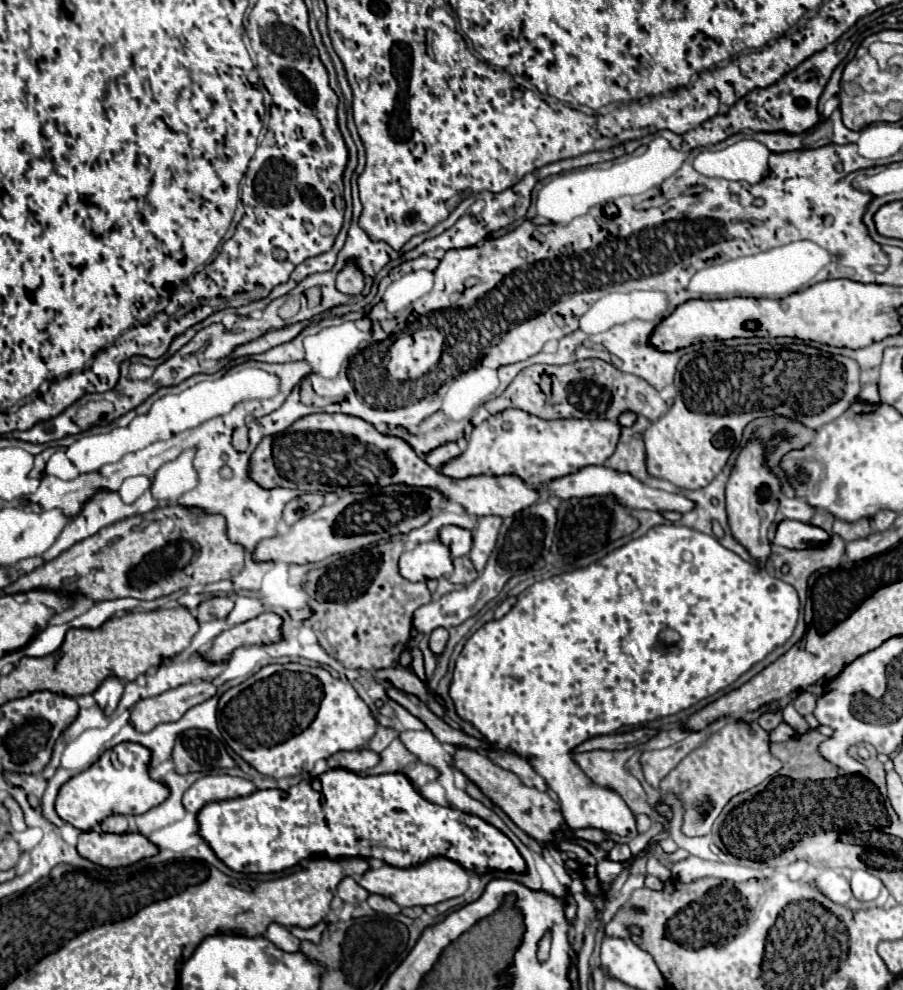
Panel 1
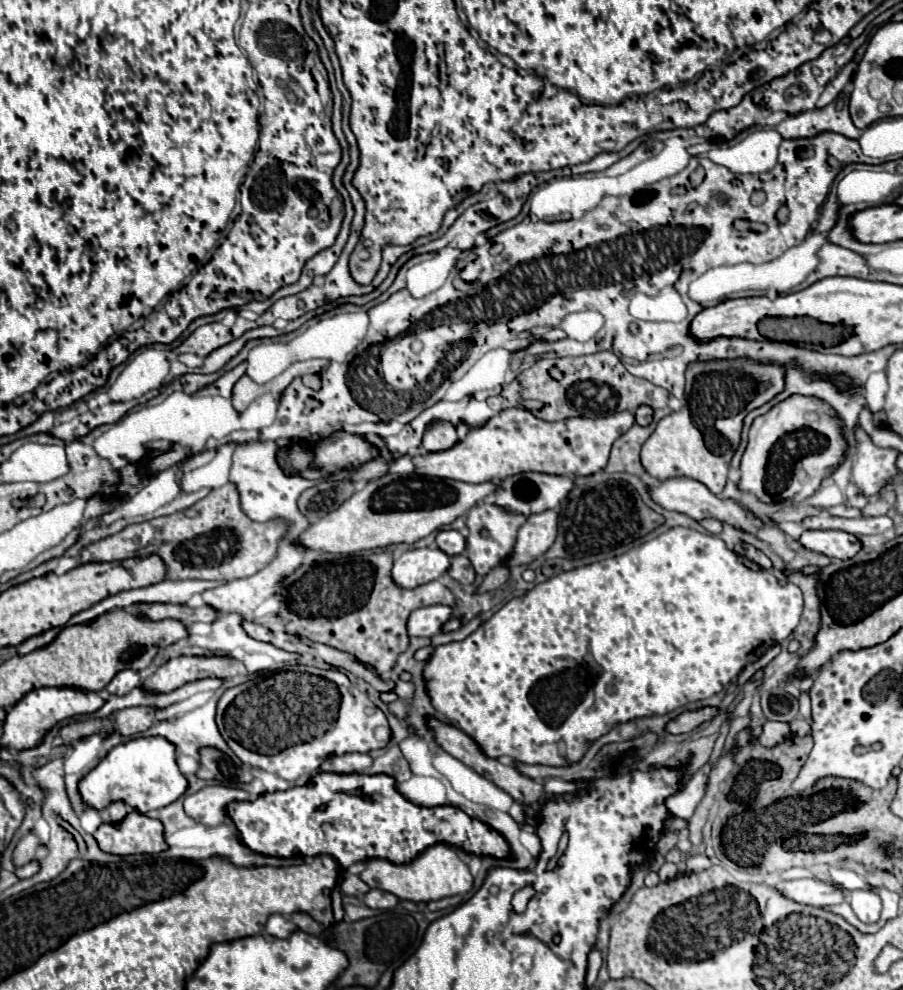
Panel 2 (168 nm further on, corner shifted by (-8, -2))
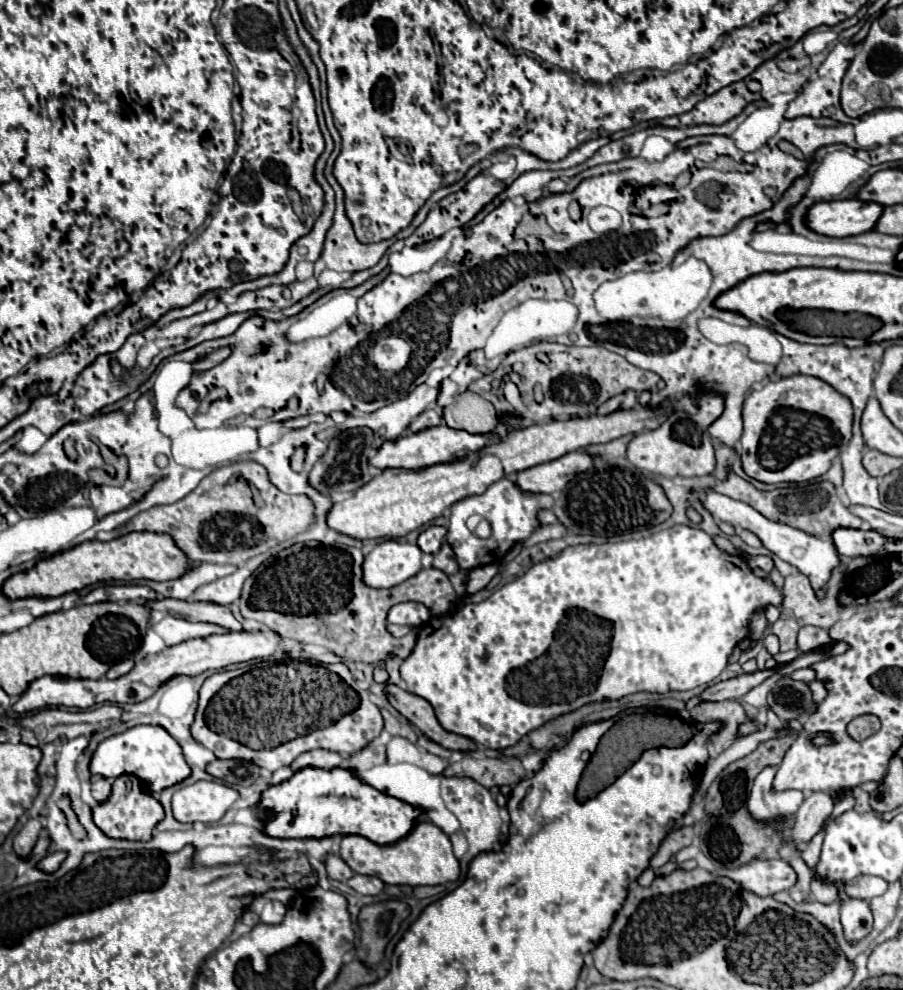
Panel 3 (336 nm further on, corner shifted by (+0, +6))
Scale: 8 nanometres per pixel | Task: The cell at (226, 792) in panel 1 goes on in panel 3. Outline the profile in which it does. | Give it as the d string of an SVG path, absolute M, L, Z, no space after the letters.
M196 781L172 797L172 813L180 823L216 823L238 799L238 791L218 781Z

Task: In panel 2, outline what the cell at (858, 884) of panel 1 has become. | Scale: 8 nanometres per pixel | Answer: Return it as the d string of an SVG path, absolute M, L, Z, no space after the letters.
M856 889L850 891L848 901L854 909L854 913L858 915L858 919L862 919L864 923L874 923L880 917L882 911L882 901L880 895L872 889Z

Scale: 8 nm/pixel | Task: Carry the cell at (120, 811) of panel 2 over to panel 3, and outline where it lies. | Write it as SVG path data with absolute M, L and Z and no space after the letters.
M94 777L94 779L92 779L92 795L94 795L94 799L96 799L98 803L106 801L106 799L110 797L110 791L112 791L110 781L106 781L104 777Z

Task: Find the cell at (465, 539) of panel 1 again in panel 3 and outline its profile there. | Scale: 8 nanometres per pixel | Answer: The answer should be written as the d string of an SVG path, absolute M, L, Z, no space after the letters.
M428 527L428 529L424 529L422 533L420 533L420 537L418 537L418 547L422 549L422 553L430 553L430 555L434 555L438 549L440 549L440 545L442 545L442 539L444 539L444 535L446 535L446 527Z

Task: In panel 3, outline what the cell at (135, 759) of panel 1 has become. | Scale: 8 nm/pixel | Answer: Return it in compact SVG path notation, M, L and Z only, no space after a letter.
M136 725L120 735L104 739L92 757L90 771L102 777L120 777L122 773L132 773L148 787L150 793L172 787L190 775L190 767L182 755L182 747L168 735L164 727L154 725Z

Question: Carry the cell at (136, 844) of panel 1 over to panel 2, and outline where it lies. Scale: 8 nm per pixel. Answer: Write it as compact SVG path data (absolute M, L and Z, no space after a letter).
M136 811L130 813L120 825L100 825L94 839L104 853L112 855L144 855L168 849L162 837L160 821Z

